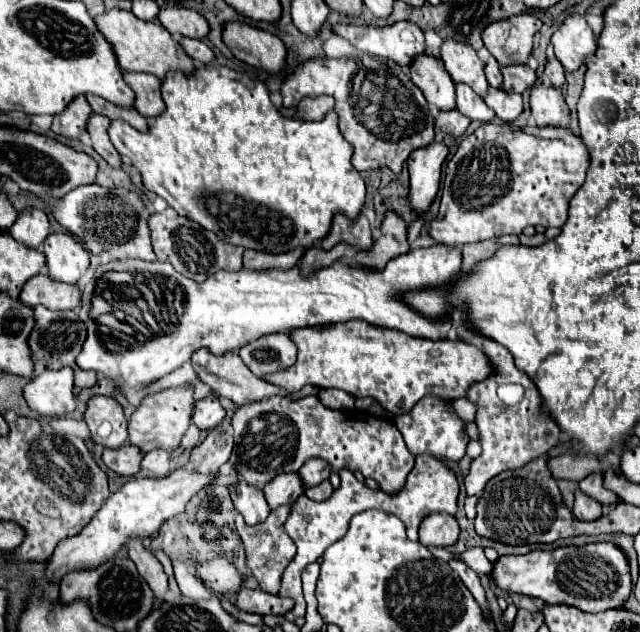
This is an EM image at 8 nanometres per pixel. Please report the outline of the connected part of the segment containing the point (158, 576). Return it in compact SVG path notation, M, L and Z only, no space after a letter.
M140 539L128 543L128 553L130 553L130 559L136 563L142 579L150 585L154 597L162 599L168 591L168 577L160 565L160 561L148 549L144 549Z

